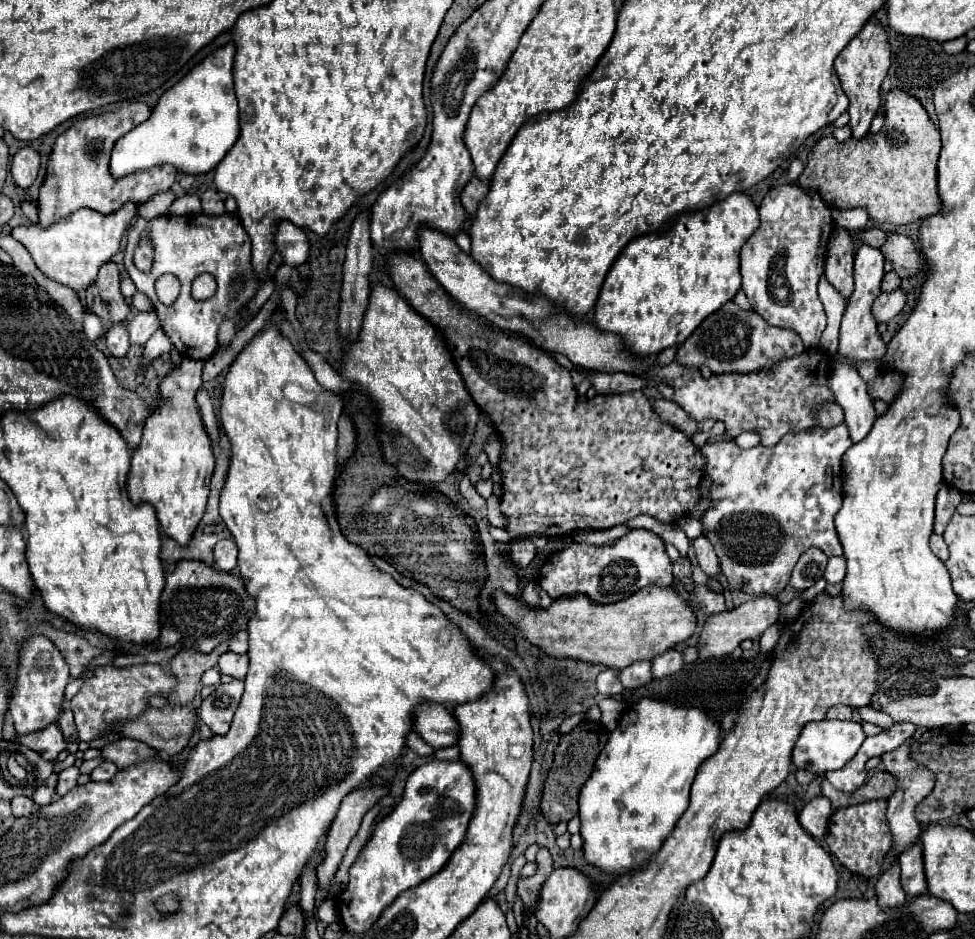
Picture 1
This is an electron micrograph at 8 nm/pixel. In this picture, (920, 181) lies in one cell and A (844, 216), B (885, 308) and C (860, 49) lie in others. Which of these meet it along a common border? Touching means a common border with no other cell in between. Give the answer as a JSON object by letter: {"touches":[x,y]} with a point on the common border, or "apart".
{"A":{"touches":[853,208]},"B":"apart","C":{"touches":[860,138]}}

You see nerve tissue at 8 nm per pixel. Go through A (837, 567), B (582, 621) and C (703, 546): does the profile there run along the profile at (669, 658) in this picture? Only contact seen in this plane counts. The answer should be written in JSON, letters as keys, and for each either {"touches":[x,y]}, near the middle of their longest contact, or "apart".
{"A":"apart","B":{"touches":[662,652]},"C":"apart"}

